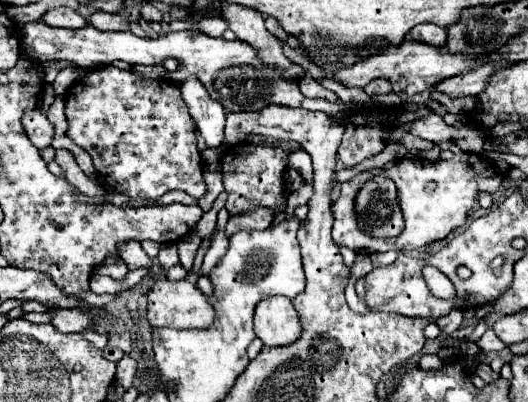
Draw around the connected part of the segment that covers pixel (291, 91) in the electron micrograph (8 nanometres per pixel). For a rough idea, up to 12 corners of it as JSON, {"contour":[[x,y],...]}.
{"contour":[[22,29],[22,53],[84,69],[114,59],[194,75],[226,111],[270,103],[318,111],[296,79],[264,65],[244,41],[172,31]]}

